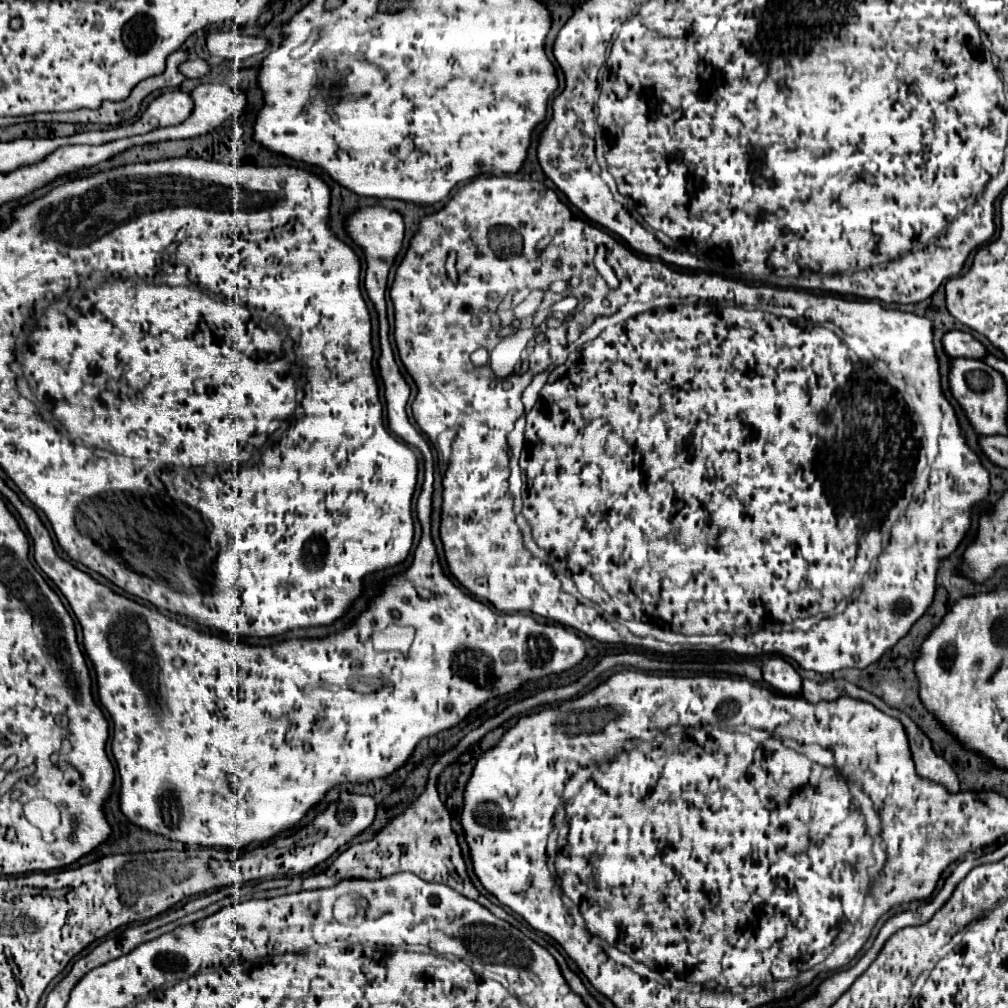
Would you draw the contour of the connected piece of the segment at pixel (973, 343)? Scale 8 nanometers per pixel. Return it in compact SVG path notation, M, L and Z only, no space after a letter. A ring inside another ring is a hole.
M950 330L944 336L944 350L952 358L974 358L974 360L984 360L988 356L988 350L978 342L972 334L962 332L962 330Z

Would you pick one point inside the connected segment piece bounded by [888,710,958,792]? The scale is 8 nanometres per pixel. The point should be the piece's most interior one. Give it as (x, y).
(928, 765)

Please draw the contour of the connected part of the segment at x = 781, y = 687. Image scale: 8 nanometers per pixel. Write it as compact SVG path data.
M780 656L768 658L762 664L762 674L764 674L764 682L768 682L774 690L778 690L782 694L796 696L796 694L802 692L800 674L792 668L792 664L782 660Z

